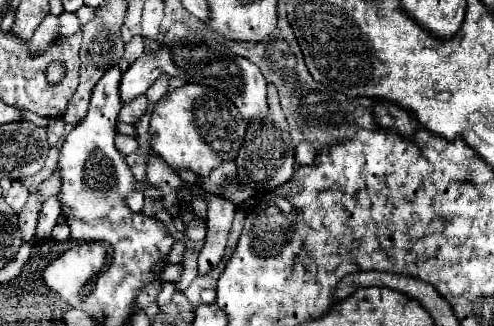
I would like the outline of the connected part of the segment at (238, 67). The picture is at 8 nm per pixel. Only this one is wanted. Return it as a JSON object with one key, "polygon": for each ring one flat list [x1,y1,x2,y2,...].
{"polygon":[[175,22,171,30,163,38,163,48,153,54,153,56,141,56,137,58,121,76,119,82,119,96,121,102,131,102,137,96,145,94,147,88,155,82,155,78,167,72,173,78,183,78,187,82,195,84,205,84,211,88,217,88,225,92,225,96,239,108,241,116,249,124,253,118,261,118,269,114,269,104,267,104,267,82,257,66,249,62,247,58,235,56,227,46,213,44,213,42,203,42,199,40,197,28,185,24,185,22]]}

